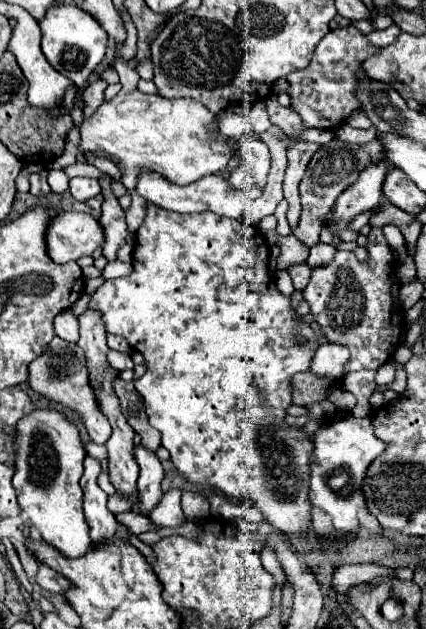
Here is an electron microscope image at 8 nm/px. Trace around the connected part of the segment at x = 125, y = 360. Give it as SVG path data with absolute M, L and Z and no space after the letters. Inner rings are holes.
M109 349L107 360L119 372L134 368L134 363L130 356L120 355L119 352L112 349Z

